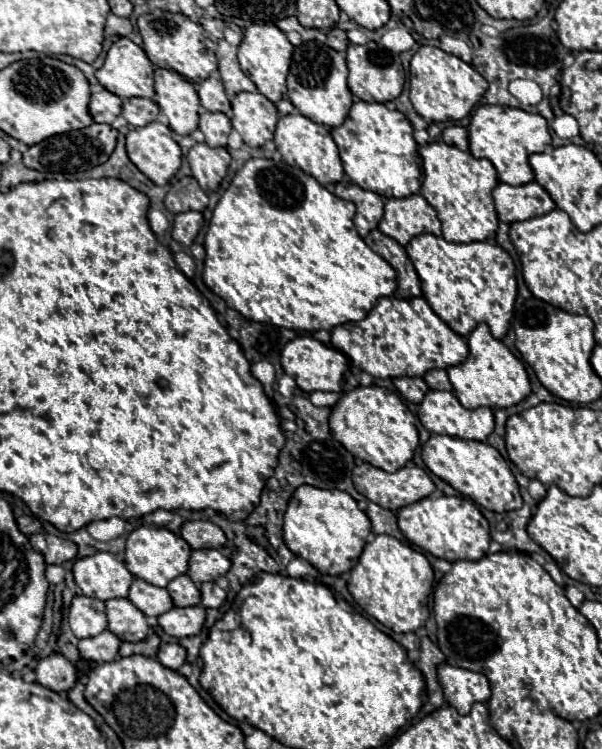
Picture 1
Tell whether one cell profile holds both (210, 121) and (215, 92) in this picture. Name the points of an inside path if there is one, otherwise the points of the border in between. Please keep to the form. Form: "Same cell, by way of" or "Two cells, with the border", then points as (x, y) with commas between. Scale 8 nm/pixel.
Two cells, with the border (202, 110), (209, 112), (222, 112), (223, 114), (226, 114), (227, 116), (231, 117)

